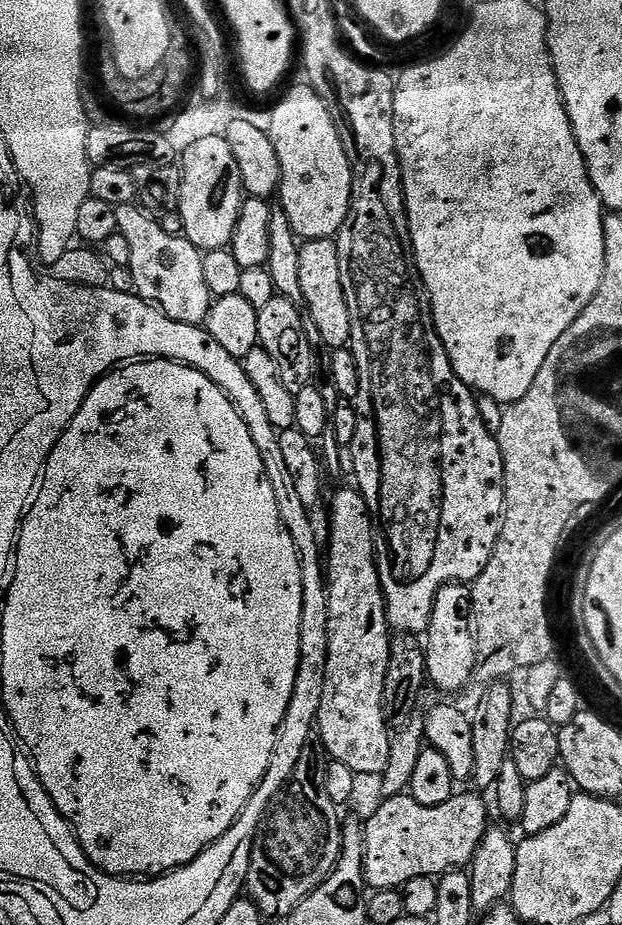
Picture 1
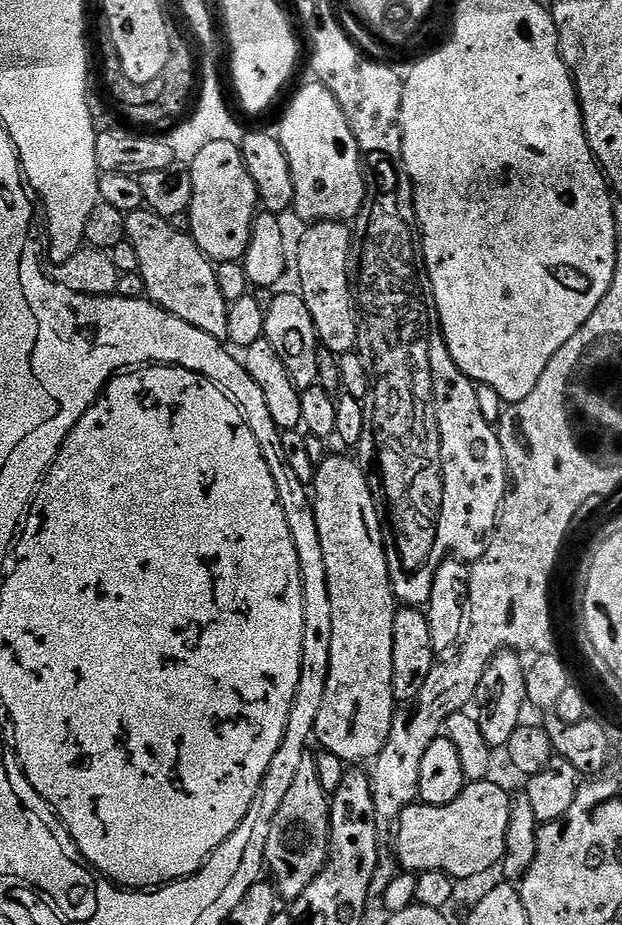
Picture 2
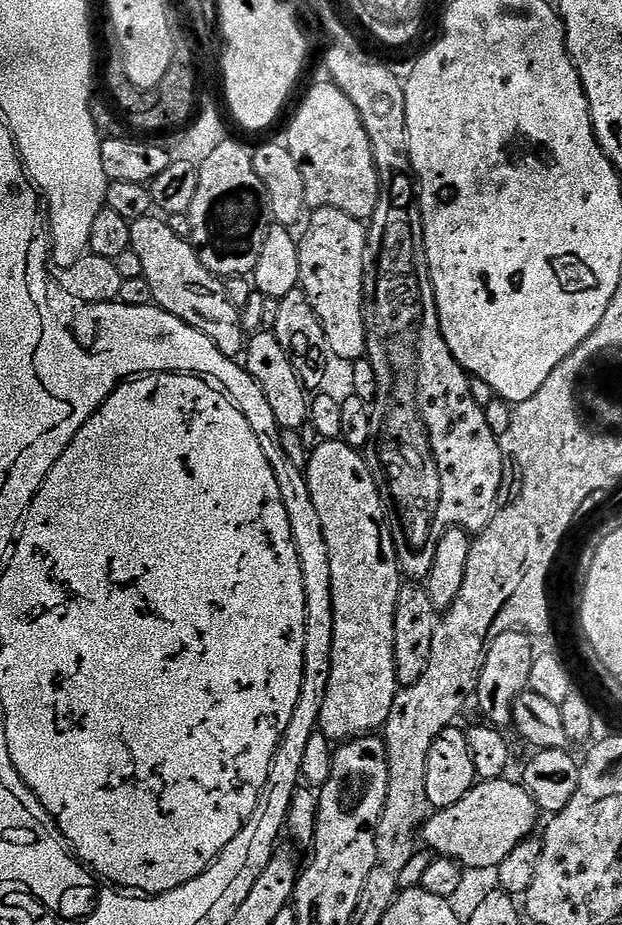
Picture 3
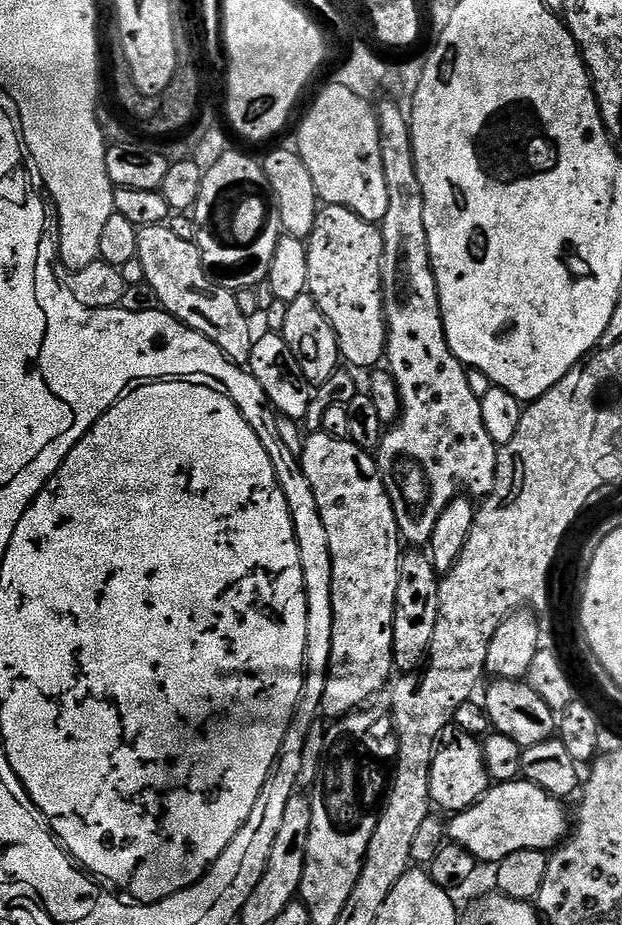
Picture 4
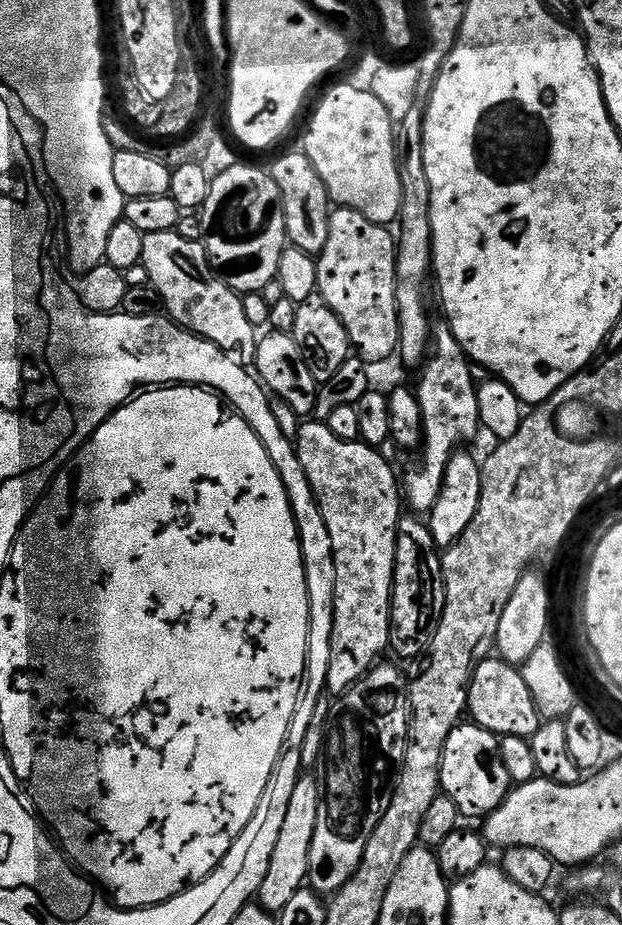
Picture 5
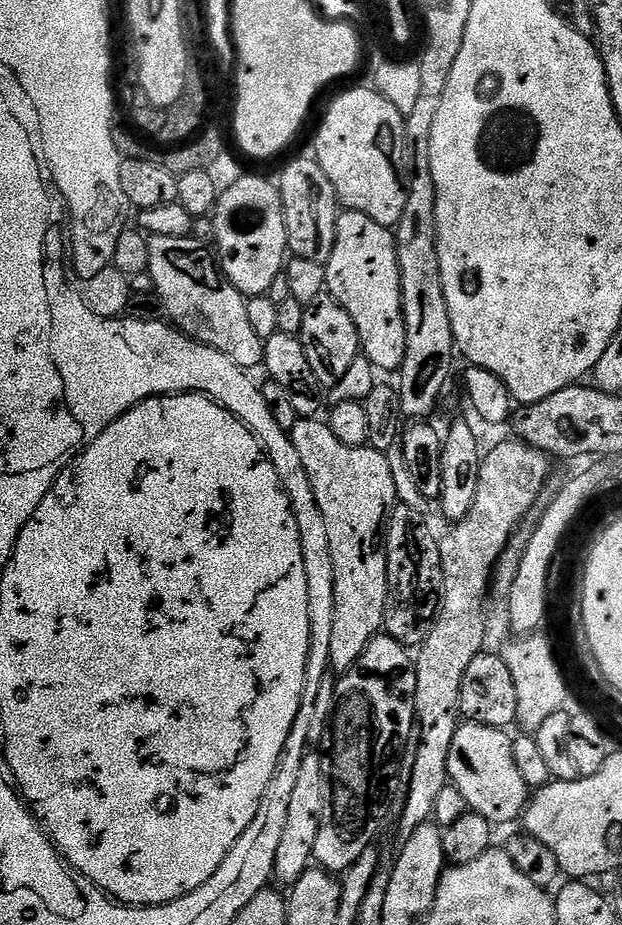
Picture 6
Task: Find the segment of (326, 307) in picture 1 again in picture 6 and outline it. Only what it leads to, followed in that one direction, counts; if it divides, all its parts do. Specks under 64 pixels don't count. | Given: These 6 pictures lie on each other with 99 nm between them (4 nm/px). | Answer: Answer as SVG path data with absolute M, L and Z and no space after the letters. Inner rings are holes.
M341 211L336 223L334 250L324 269L327 295L354 318L363 356L381 373L399 373L406 358L406 322L393 229L374 222L374 218L366 218L361 212Z

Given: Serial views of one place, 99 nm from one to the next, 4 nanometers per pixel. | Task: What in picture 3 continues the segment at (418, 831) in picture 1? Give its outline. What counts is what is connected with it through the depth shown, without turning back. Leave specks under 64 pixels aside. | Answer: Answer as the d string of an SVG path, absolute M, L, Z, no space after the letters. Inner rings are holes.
M480 780L454 806L433 811L422 826L422 844L436 856L457 860L465 869L497 867L525 838L536 829L538 809L523 783L502 780ZM424 836L424 840L423 840Z

